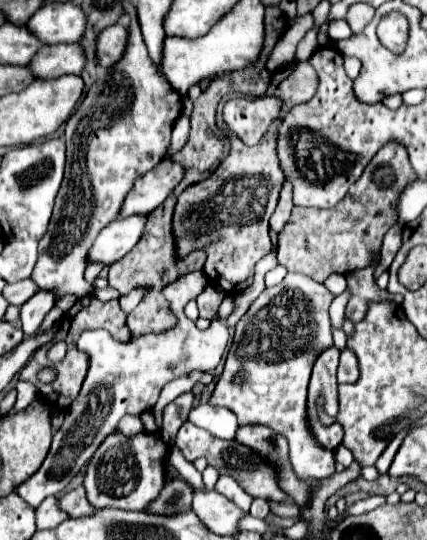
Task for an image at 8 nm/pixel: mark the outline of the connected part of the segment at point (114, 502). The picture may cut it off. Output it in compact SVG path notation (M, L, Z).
M110 434L94 458L88 464L84 486L86 496L94 508L122 508L122 510L146 510L150 500L158 498L158 492L164 486L164 460L168 446L160 434L138 434L126 438L122 434Z

